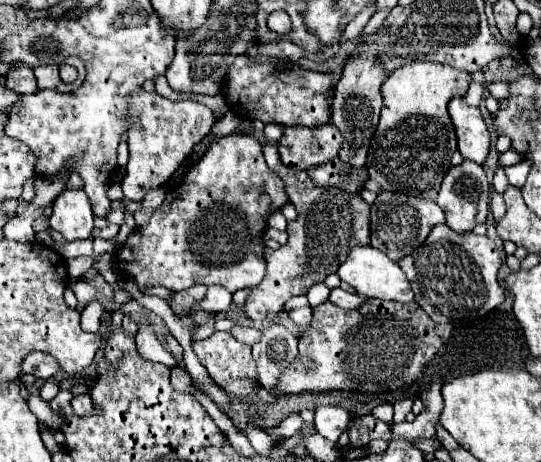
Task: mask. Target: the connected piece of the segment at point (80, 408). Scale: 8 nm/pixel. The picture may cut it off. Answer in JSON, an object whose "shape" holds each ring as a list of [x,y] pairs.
{"shape":[[[73,399],[73,401],[71,401],[71,407],[73,407],[73,413],[77,413],[79,417],[91,415],[91,411],[93,411],[91,399]]]}

